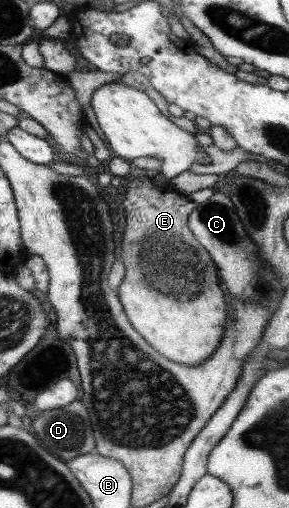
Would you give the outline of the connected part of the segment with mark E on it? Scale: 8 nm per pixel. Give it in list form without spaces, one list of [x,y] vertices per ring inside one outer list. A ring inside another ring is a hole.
[[[131,175],[122,186],[123,215],[125,227],[121,241],[121,261],[125,268],[124,276],[117,286],[117,297],[122,305],[124,314],[130,326],[164,358],[194,366],[206,360],[220,345],[220,338],[226,324],[226,300],[224,290],[218,280],[214,262],[205,248],[193,237],[187,226],[190,212],[197,206],[196,197],[184,196],[174,190],[168,180],[160,180],[159,184],[152,184],[146,177],[135,178]]]

